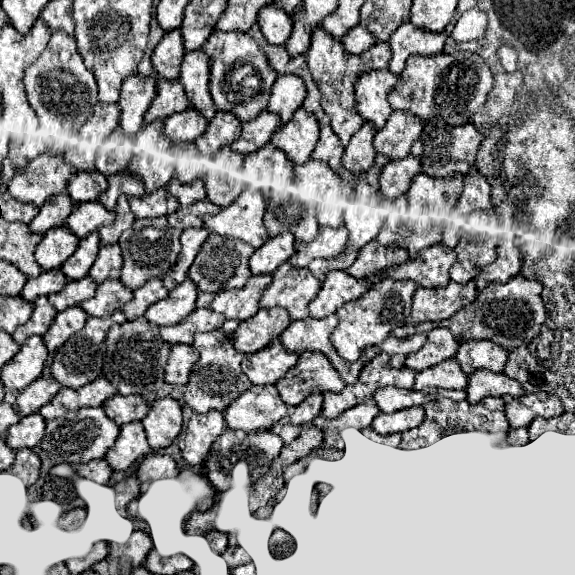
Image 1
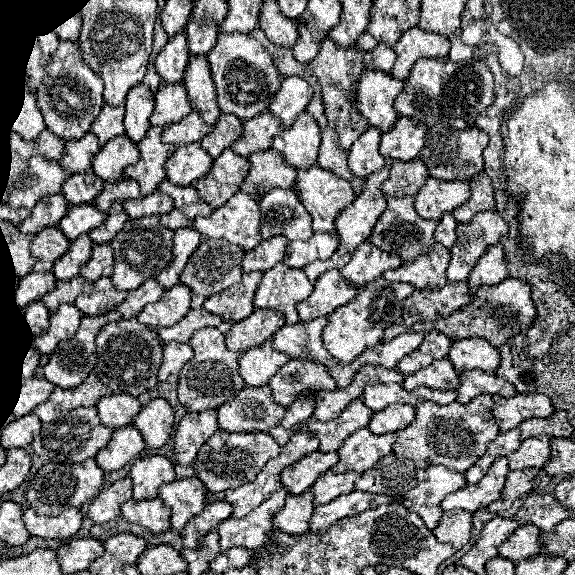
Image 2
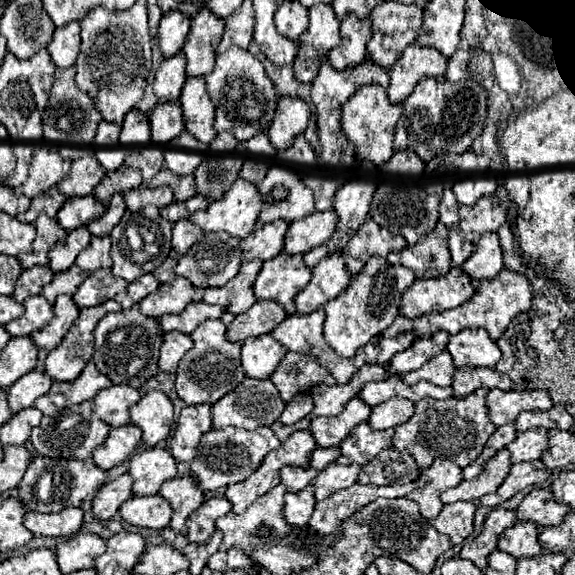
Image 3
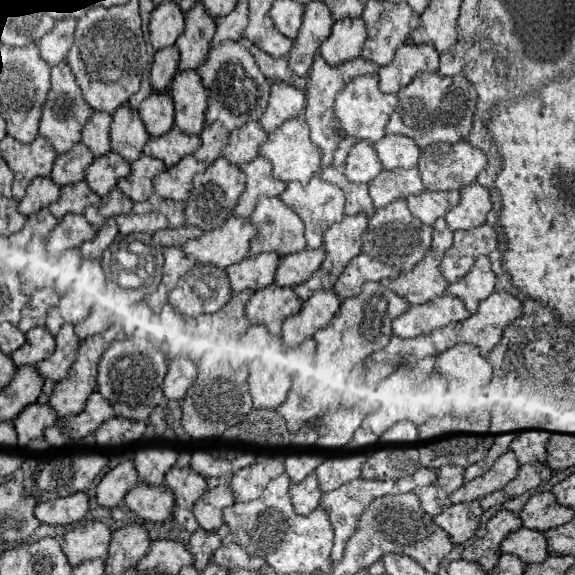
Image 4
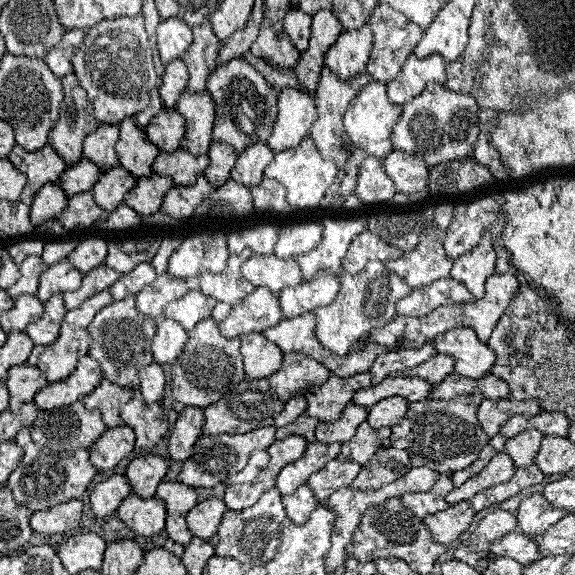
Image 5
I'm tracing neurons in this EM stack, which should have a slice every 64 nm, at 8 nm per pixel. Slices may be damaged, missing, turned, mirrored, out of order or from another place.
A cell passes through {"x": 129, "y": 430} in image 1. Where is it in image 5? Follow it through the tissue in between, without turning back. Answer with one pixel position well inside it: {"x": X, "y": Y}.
{"x": 117, "y": 443}

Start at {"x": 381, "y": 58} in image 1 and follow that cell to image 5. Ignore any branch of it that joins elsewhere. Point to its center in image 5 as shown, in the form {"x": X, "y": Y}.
{"x": 332, "y": 96}

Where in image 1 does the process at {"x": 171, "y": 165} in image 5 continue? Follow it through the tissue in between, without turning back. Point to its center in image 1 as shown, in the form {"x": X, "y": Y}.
{"x": 187, "y": 126}

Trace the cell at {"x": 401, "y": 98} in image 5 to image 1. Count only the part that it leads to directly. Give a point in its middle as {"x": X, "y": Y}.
{"x": 408, "y": 41}

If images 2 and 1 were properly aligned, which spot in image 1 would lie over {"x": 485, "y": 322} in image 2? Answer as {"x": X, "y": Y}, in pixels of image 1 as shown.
{"x": 491, "y": 323}

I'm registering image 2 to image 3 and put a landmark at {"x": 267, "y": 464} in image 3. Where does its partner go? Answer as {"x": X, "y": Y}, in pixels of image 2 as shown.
{"x": 267, "y": 471}

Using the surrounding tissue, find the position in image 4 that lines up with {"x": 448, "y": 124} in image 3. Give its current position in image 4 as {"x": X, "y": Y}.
{"x": 443, "y": 110}

